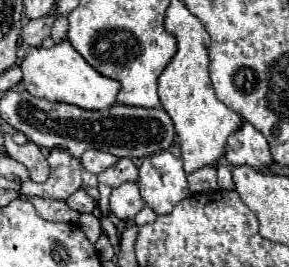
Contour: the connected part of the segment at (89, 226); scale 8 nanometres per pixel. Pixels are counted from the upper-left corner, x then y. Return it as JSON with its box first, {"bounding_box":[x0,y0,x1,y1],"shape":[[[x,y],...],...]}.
{"bounding_box":[78,214,103,243],"shape":[[[81,214],[78,226],[84,233],[87,233],[87,239],[89,239],[91,243],[95,243],[95,241],[99,239],[101,231],[103,231],[101,219],[95,217],[93,214]]]}

